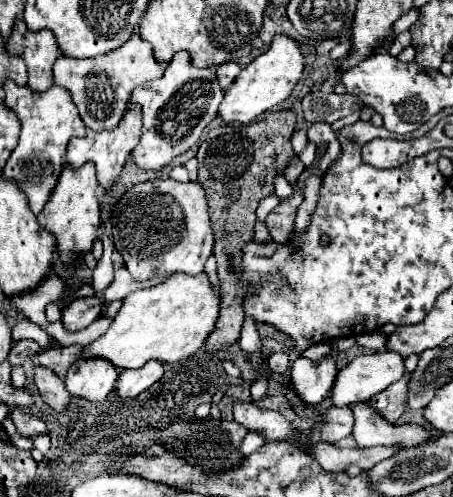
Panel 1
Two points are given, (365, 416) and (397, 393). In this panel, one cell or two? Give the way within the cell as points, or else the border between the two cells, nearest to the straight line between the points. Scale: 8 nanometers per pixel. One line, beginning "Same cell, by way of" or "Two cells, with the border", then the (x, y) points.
Two cells, with the border (367, 402), (388, 423), (392, 425), (398, 424)

